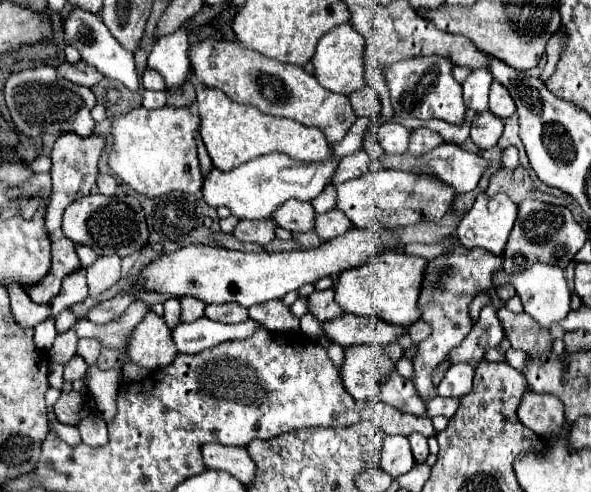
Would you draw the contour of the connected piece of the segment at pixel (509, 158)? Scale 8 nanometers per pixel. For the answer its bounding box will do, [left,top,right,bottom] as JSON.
[501,146,519,170]

